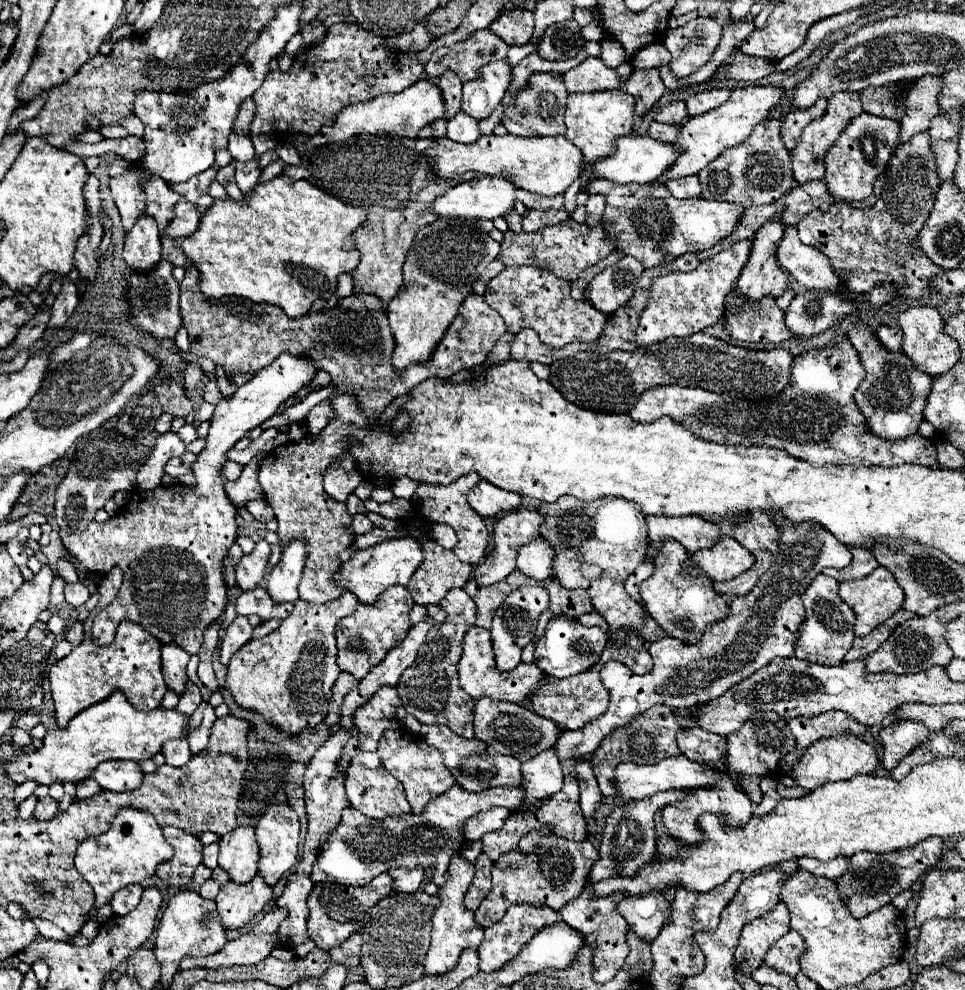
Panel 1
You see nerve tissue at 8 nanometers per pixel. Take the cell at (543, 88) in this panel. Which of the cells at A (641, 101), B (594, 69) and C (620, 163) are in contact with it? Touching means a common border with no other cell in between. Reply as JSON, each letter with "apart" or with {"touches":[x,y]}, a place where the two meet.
{"A":"apart","B":{"touches":[564,84]},"C":"apart"}

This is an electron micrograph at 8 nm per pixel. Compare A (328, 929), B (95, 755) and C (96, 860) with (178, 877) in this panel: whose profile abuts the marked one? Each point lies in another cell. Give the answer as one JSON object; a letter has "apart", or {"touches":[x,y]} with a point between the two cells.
{"A":"apart","B":"apart","C":{"touches":[170,845]}}

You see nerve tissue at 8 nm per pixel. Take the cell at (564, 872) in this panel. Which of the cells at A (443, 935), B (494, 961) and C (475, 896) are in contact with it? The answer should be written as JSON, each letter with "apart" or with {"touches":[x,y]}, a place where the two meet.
{"A":{"touches":[476,922]},"B":{"touches":[521,902]},"C":{"touches":[490,888]}}

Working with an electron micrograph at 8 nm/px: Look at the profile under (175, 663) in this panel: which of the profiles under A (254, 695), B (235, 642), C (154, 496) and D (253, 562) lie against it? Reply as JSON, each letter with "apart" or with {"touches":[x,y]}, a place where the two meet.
{"A":"apart","B":"apart","C":{"touches":[178,645]},"D":"apart"}

